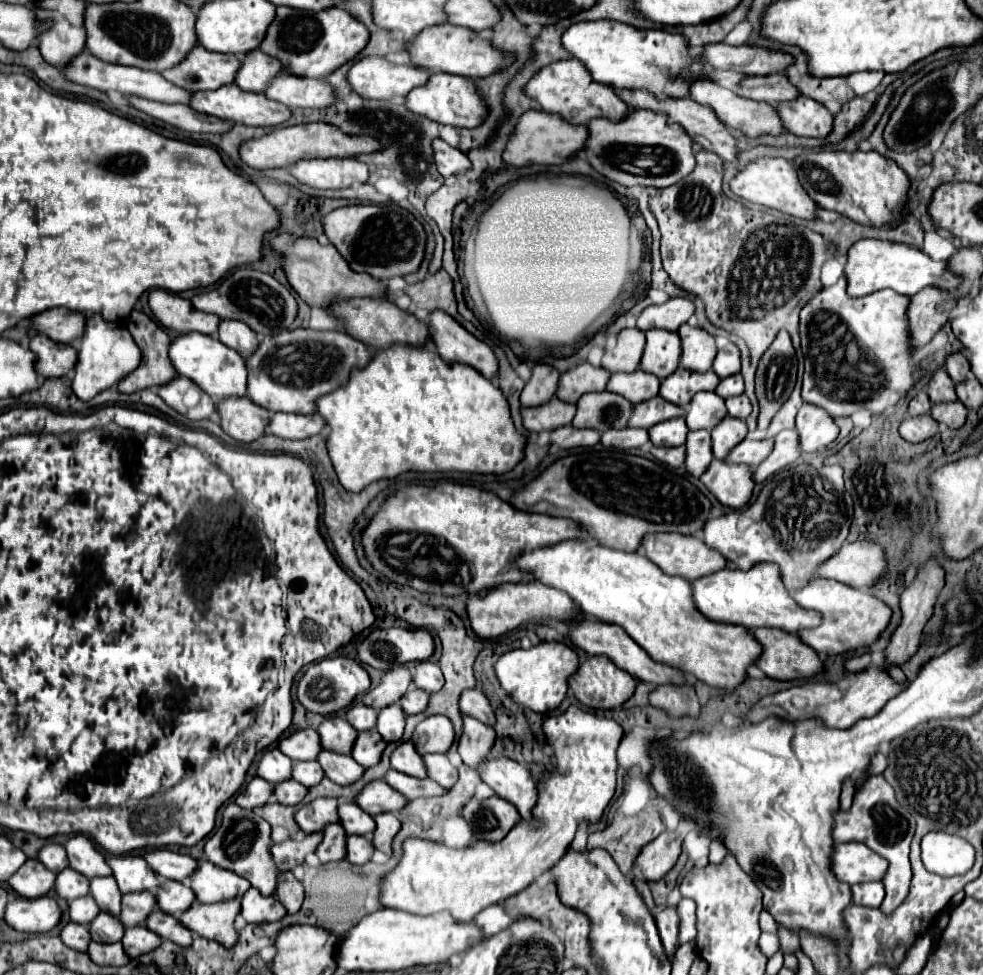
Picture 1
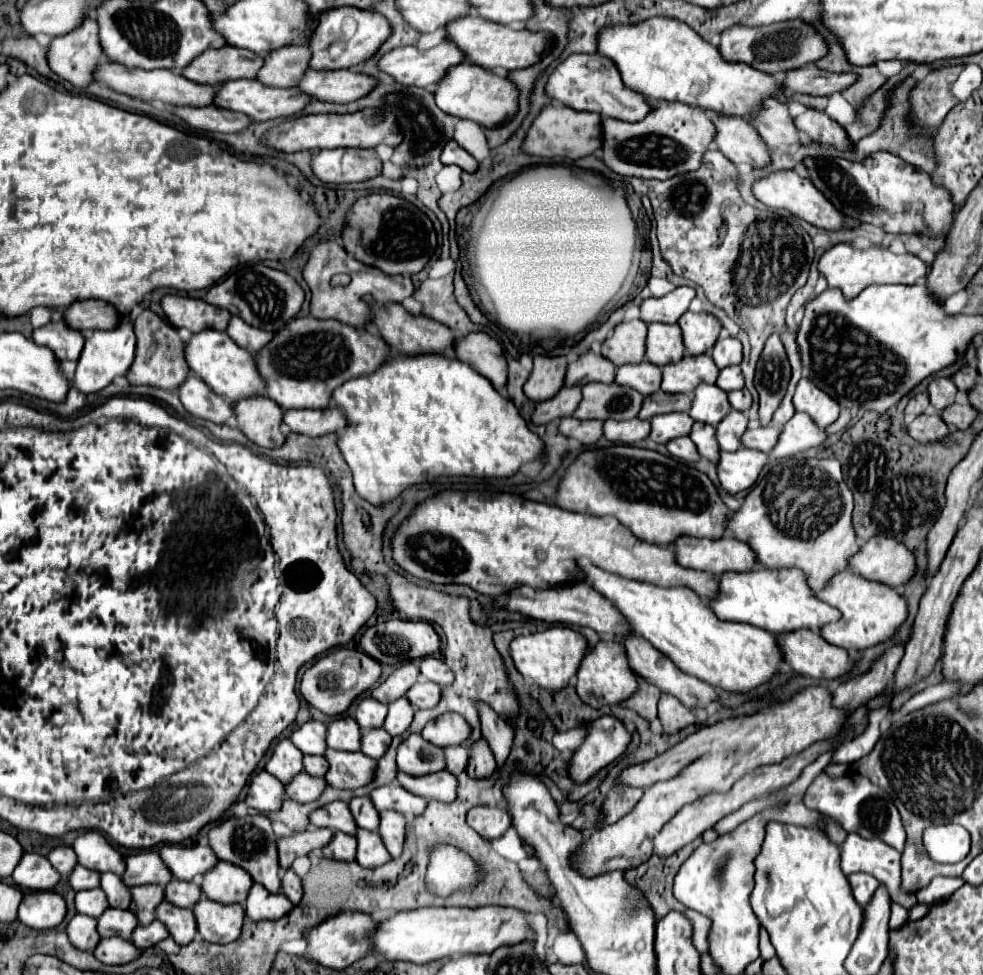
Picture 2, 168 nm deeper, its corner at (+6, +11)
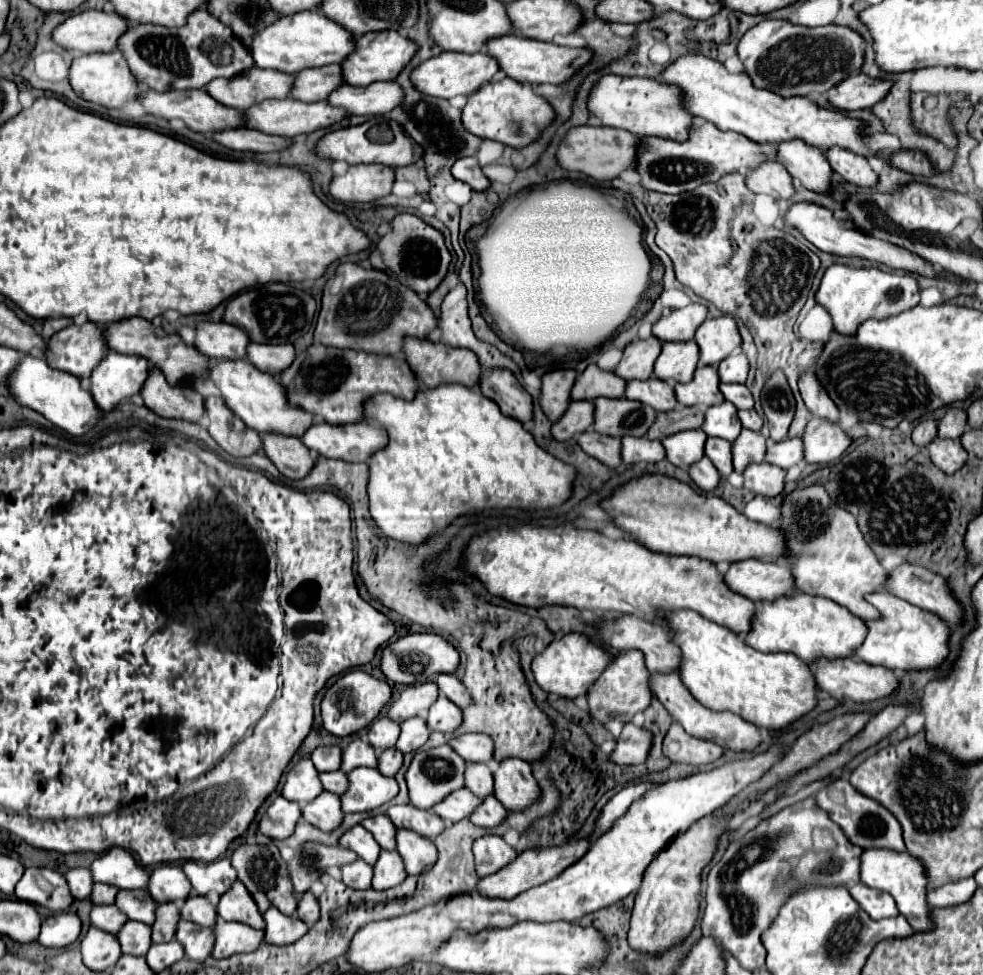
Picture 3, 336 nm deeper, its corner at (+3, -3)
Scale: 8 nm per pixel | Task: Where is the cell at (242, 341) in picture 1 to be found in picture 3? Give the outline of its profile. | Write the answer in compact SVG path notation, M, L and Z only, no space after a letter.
M248 343L246 359L256 365L260 371L270 375L280 373L294 361L292 345L266 345L266 343Z

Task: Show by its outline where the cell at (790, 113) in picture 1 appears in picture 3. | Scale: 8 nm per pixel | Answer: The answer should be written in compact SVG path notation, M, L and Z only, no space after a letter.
M830 147L824 149L824 155L830 163L830 167L844 179L858 187L872 187L878 181L878 173L870 167L868 159L862 155L856 155L842 147Z

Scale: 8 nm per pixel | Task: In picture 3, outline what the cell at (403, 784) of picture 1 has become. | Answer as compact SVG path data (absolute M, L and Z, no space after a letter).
M462 787L458 791L450 793L448 799L442 799L442 803L436 803L432 807L432 811L440 819L444 819L446 823L452 823L452 821L460 821L464 817L470 817L478 803L480 803L480 799Z

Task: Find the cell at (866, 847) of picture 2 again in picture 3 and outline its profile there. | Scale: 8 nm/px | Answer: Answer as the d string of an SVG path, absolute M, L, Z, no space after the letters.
M866 849L860 857L860 881L868 887L886 891L894 897L898 911L908 919L914 931L930 929L928 919L928 905L926 905L926 875L924 867L918 859L904 853L894 853L890 849Z

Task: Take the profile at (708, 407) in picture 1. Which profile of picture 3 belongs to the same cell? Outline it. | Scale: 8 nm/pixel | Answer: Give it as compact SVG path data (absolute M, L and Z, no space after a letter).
M728 401L708 407L706 415L704 415L702 431L708 437L722 437L726 441L734 441L742 429L736 411L738 409L734 405L730 405Z

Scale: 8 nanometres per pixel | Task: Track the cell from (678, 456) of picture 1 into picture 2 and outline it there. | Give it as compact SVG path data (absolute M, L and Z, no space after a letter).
M679 437L675 441L669 441L667 449L673 457L677 457L681 461L699 461L701 459L701 455L697 453L695 443L689 437Z

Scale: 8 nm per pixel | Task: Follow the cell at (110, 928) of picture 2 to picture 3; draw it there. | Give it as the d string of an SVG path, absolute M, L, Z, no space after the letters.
M128 919L122 929L116 933L116 939L120 941L120 947L128 955L146 955L150 949L150 925L138 923Z

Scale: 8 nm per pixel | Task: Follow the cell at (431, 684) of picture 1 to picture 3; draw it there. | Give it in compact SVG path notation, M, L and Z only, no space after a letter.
M440 673L440 675L436 675L436 679L434 679L434 683L438 685L438 691L442 693L442 695L446 695L452 703L456 703L460 709L464 709L464 707L468 707L470 705L470 693L468 693L468 689L460 683L460 679L456 679L454 675L450 675L450 673Z

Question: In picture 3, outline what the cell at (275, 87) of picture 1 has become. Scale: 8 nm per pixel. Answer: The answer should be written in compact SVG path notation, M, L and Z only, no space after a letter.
M374 81L366 87L340 85L326 99L332 107L342 107L350 115L384 115L400 105L402 89L394 81Z

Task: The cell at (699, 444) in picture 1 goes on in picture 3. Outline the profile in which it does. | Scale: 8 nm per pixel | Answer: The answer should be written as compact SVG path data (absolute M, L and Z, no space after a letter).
M708 437L706 441L706 457L714 463L722 477L732 473L732 443L718 437Z

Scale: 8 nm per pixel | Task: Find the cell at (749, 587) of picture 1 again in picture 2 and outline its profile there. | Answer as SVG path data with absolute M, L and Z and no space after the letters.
M757 567L749 573L723 573L719 575L719 595L711 601L711 609L723 621L749 623L753 627L777 633L811 629L819 631L831 621L839 621L839 609L815 597L807 585L807 575L801 569L763 569Z

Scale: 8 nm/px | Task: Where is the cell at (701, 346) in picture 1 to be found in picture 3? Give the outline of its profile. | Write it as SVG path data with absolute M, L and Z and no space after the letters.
M730 315L706 319L696 329L694 341L700 347L700 365L720 363L742 343L736 321Z

